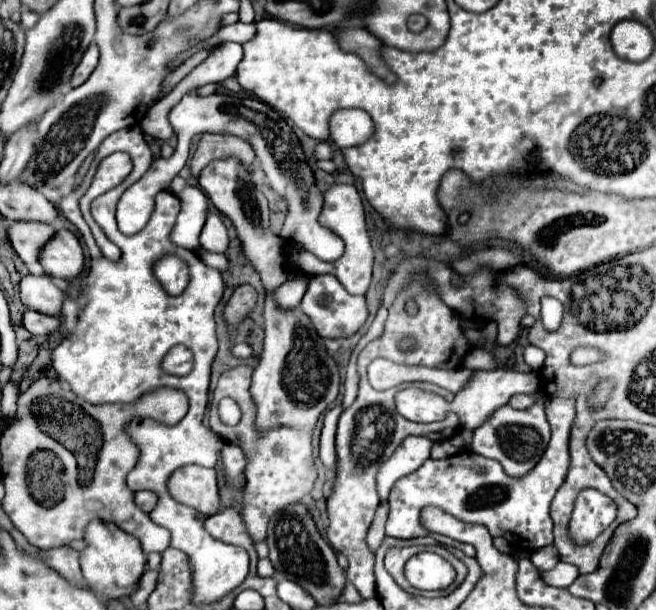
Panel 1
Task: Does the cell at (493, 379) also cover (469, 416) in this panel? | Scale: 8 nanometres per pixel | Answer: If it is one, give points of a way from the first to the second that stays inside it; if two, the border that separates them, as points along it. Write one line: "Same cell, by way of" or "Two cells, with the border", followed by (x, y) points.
Same cell, by way of (479, 413)

